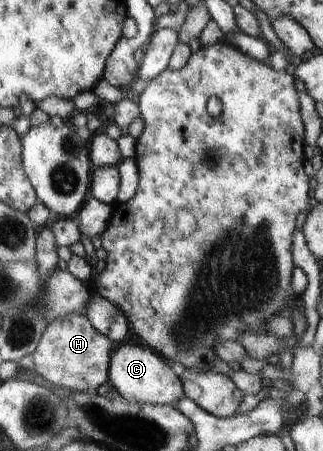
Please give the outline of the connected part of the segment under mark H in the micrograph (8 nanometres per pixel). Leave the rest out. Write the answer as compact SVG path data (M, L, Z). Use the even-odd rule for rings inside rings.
M72 315L49 324L36 350L32 353L34 369L43 379L52 383L52 387L69 387L75 392L96 391L109 379L109 368L113 343L99 333L87 316Z

